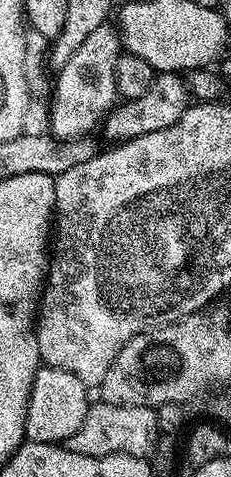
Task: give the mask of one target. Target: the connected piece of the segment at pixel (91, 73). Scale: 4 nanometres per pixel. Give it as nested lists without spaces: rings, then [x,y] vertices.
[[[107,24],[96,28],[96,32],[84,39],[84,44],[80,44],[80,48],[76,48],[76,52],[72,52],[72,56],[68,56],[66,62],[61,63],[62,70],[52,82],[52,97],[50,102],[50,126],[49,133],[55,138],[84,138],[93,135],[94,129],[103,125],[104,119],[114,109],[119,101],[118,89],[116,88],[116,64],[118,58],[124,53],[122,40],[117,29],[112,28],[113,25]]]

